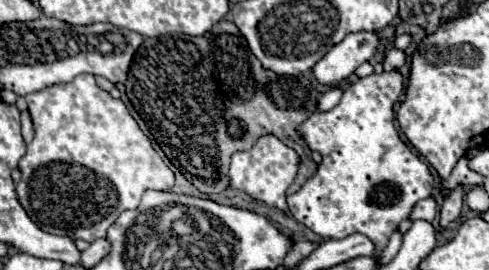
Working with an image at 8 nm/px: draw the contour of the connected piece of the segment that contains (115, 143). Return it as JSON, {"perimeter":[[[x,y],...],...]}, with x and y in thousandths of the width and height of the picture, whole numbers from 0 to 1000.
{"perimeter":[[[188,274],[155,281],[143,311],[115,311],[65,341],[53,356],[53,378],[74,496],[37,607],[45,659],[33,681],[33,719],[78,844],[98,867],[192,896],[217,874],[217,852],[233,830],[245,785],[278,770],[299,704],[352,704],[356,637],[323,578],[254,378],[204,333]]]}

